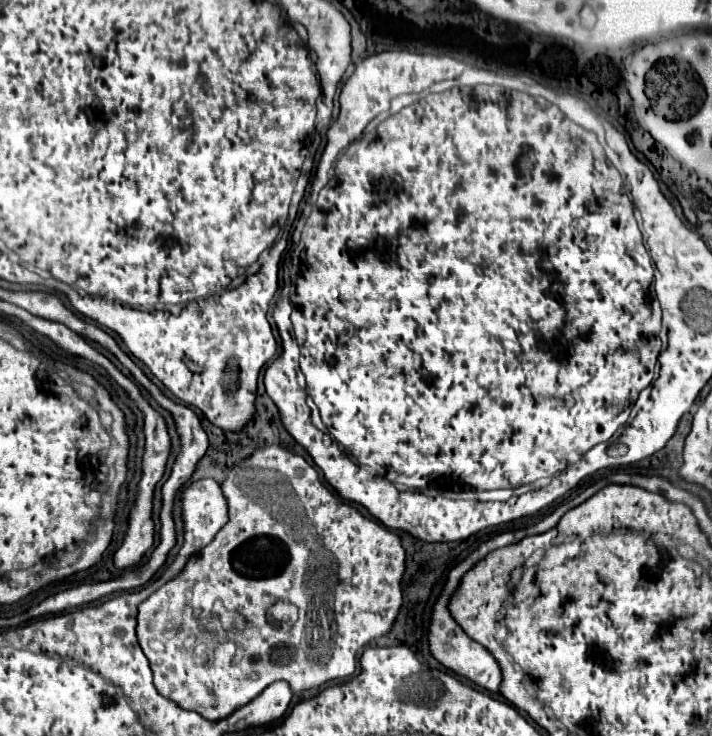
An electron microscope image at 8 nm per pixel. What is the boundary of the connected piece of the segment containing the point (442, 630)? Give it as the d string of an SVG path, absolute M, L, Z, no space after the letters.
M596 485L596 488L594 488L594 486L592 486L592 488L588 488L588 490L586 490L584 494L580 494L576 500L572 500L572 502L566 502L566 504L558 506L550 516L546 516L546 518L544 518L542 522L538 522L536 526L533 525L525 529L516 530L514 531L514 534L512 534L512 532L508 532L508 534L498 534L498 536L490 538L488 542L482 542L482 544L480 544L480 546L478 546L470 556L466 556L462 562L458 562L458 564L448 572L448 578L446 578L446 582L444 582L444 586L442 586L442 592L440 592L440 596L438 596L436 604L432 606L432 614L430 614L430 628L428 628L428 646L430 646L430 652L432 652L432 656L434 656L442 666L446 666L448 670L456 672L458 676L468 678L468 680L470 680L470 682L474 682L476 686L486 688L488 692L498 692L498 686L500 686L500 682L502 682L500 666L494 662L494 658L490 658L490 652L486 652L486 648L478 646L478 642L474 642L472 638L466 638L466 634L462 632L462 628L454 622L454 618L450 618L450 612L448 612L448 600L450 600L450 596L454 594L454 590L458 588L458 582L460 582L460 578L466 574L466 570L470 570L470 568L472 568L480 558L484 558L490 550L502 548L502 546L506 546L506 544L518 542L526 536L541 534L546 532L546 530L550 530L550 528L554 528L554 526L558 524L558 520L560 520L560 518L562 518L570 508L574 508L576 504L581 504L586 501L592 496L592 492L594 492L594 490L599 489L598 485Z

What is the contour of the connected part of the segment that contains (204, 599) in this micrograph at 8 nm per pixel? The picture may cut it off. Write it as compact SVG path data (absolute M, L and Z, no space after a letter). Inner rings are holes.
M280 446L260 448L250 458L236 464L230 470L228 478L224 480L222 492L226 494L226 500L228 500L230 522L216 534L214 542L210 542L210 546L206 546L206 550L202 550L198 556L194 556L194 560L190 560L186 564L186 568L178 574L178 578L174 578L172 582L162 586L158 592L154 592L148 600L144 600L140 604L136 626L138 644L140 644L142 652L146 654L148 662L150 662L150 668L152 668L152 674L154 674L154 686L156 686L158 694L176 702L184 710L198 712L200 716L204 716L208 720L220 720L220 718L230 716L236 708L248 704L266 686L270 686L276 680L286 680L292 686L294 692L304 692L304 690L322 686L330 680L350 678L356 670L356 654L360 652L360 648L364 648L370 640L390 632L390 628L392 628L392 624L398 616L398 610L402 606L400 580L402 580L402 574L404 574L404 560L406 560L400 538L392 530L384 528L378 522L370 522L356 508L344 506L320 482L316 470L304 458L284 450ZM278 598L284 598L284 600L288 600L288 602L292 602L300 608L300 618L292 626L292 630L288 630L288 632L278 632L276 628L272 628L266 622L266 612ZM226 620L234 620L234 626L236 626L236 622L244 622L248 626L244 626L242 630L226 630Z

